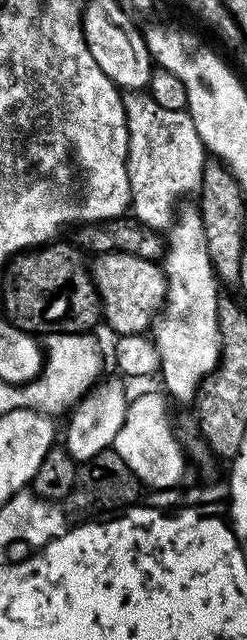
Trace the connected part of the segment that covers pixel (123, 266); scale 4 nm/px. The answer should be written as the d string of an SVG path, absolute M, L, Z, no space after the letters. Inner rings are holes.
M135 256L133 259L117 259L113 271L101 271L101 284L97 287L121 287L121 291L105 291L101 294L104 322L114 331L114 336L145 335L153 326L165 302L165 272L156 262Z

